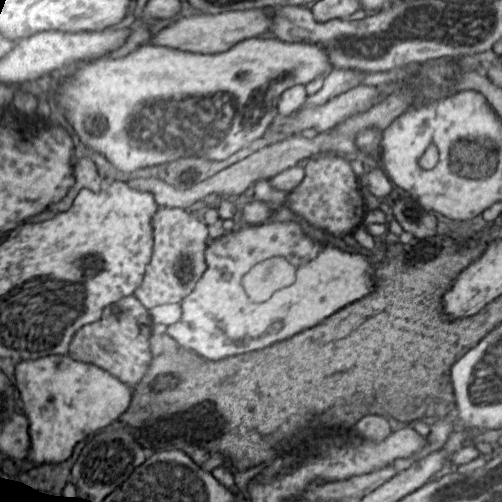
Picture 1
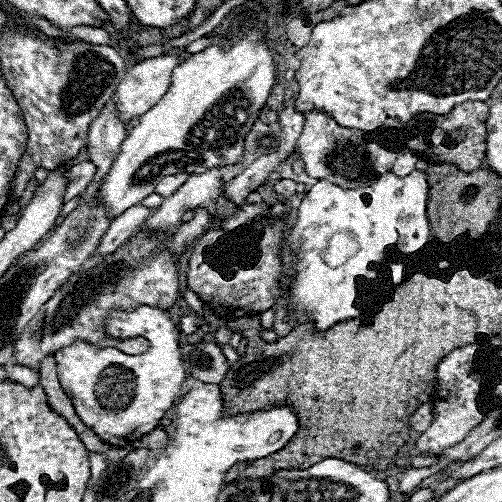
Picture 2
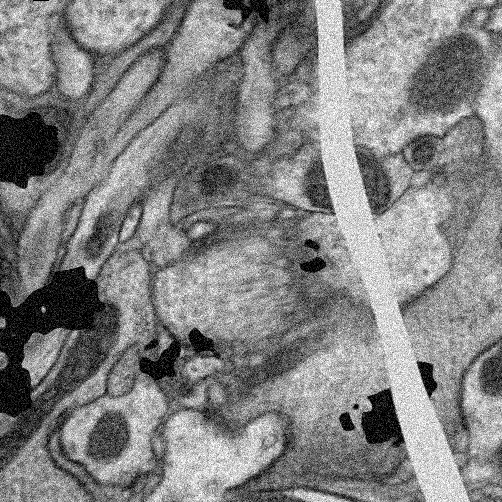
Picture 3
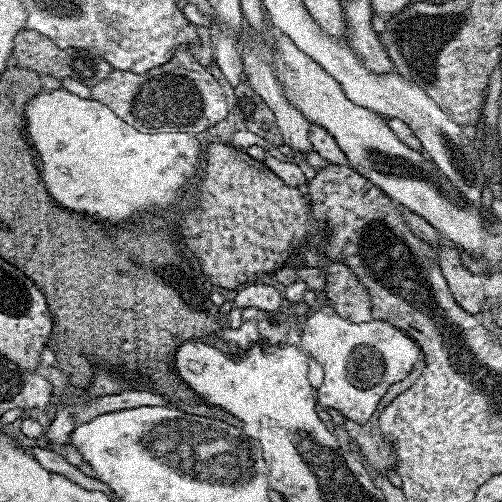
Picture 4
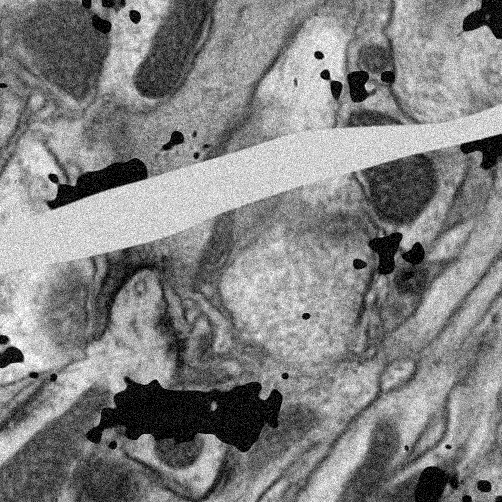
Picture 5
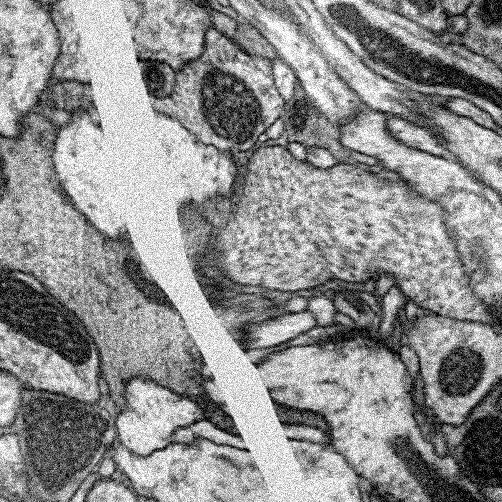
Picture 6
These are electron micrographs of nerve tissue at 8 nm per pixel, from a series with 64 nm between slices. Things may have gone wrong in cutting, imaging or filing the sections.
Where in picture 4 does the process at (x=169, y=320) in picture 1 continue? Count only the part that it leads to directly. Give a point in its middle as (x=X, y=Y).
(x=73, y=87)

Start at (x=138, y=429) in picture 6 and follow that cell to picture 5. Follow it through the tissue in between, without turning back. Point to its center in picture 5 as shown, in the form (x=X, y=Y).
(x=68, y=138)

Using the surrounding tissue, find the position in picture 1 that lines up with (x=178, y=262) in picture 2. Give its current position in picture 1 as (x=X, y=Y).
(x=344, y=146)

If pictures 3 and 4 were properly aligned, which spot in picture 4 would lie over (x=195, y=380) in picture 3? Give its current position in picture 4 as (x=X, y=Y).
(x=269, y=311)

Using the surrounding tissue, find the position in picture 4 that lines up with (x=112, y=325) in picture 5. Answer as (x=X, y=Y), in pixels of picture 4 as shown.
(x=229, y=404)

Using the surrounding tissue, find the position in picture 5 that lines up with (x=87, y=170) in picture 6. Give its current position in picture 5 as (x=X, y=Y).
(x=314, y=42)

